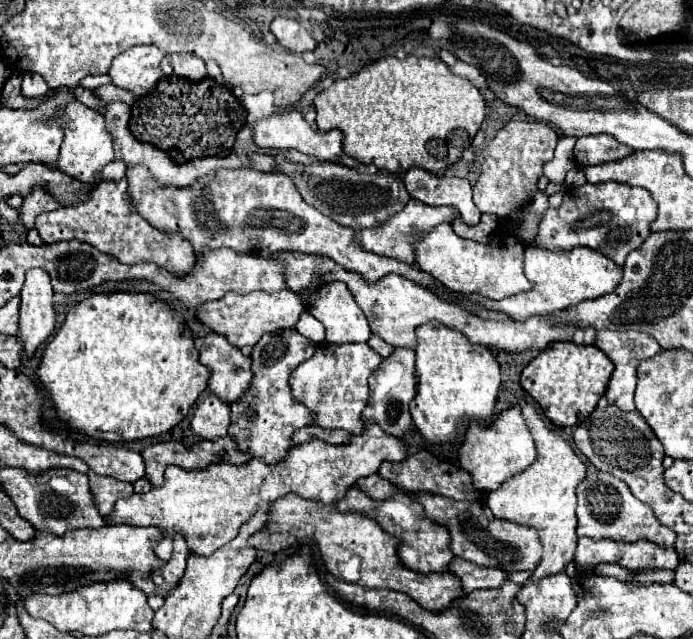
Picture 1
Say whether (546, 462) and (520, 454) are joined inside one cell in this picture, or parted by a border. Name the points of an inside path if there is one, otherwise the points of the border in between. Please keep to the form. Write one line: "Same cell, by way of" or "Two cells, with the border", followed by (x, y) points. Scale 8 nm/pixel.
Two cells, with the border (499, 488), (511, 477), (524, 473), (525, 469), (528, 469), (537, 461), (538, 455), (535, 440), (523, 415)

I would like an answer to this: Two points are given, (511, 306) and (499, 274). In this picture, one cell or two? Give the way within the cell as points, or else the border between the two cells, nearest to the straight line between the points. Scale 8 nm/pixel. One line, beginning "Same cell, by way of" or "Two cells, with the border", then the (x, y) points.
Two cells, with the border (455, 293), (474, 293), (494, 300), (501, 300), (503, 297), (516, 295), (517, 293), (532, 289), (532, 283), (524, 274), (524, 252), (527, 245)

